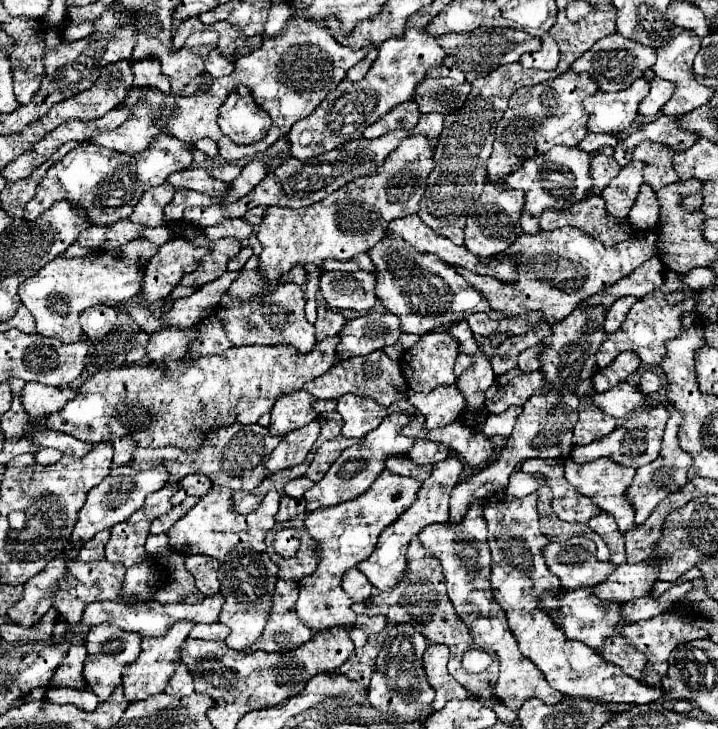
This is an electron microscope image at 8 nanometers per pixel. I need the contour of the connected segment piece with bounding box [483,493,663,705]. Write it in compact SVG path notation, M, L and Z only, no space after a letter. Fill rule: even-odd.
M531 493L523 499L505 497L499 503L487 503L483 517L489 529L489 551L491 551L491 591L493 599L501 605L507 615L509 629L519 643L521 653L535 663L537 669L545 675L547 683L563 693L565 697L585 697L605 703L653 703L663 691L659 687L641 685L637 679L625 675L621 667L605 663L591 647L581 645L579 641L565 641L565 633L549 621L549 615L537 609L537 593L541 589L559 589L557 577L549 573L545 559L541 557L541 547L549 543L539 531L537 521L537 493Z

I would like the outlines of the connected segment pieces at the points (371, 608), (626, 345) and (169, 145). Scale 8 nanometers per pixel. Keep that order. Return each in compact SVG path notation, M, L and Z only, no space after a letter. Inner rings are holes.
M415 535L413 541L409 543L409 577L405 577L405 581L401 581L401 585L397 585L397 589L393 589L393 593L379 593L377 597L371 597L365 605L365 615L373 617L373 615L385 615L387 623L419 623L421 633L433 641L433 643L443 643L451 649L449 655L449 673L471 693L475 693L479 699L491 699L491 701L499 701L495 695L495 683L499 679L499 665L497 661L483 673L467 673L461 669L461 655L469 649L479 649L471 635L469 629L465 629L465 623L457 617L453 603L447 597L447 589L445 589L445 577L441 571L441 563L439 559L435 559L431 555L429 549L423 547L421 541L417 541L419 537Z
M665 271L663 273L663 285L657 291L653 291L653 293L645 295L643 299L639 299L639 303L633 305L633 309L629 311L629 317L623 321L621 329L615 331L615 333L611 333L607 337L607 341L603 343L601 351L597 351L597 365L599 367L607 367L607 365L613 363L613 359L621 351L629 351L629 349L631 351L637 351L637 355L641 357L643 363L647 363L647 365L659 365L661 359L663 359L663 355L665 355L663 343L667 339L671 339L671 337L681 335L681 315L687 313L687 311L689 313L695 313L697 295L691 289L685 289L687 291L687 297L679 305L673 305L671 307L665 301L665 293L667 291L675 291L675 289L685 289L685 285L681 285L681 275L677 275L673 271Z
M159 133L153 137L149 147L137 155L117 153L101 145L83 141L79 147L69 151L63 159L51 165L37 185L35 197L25 207L25 219L33 221L43 215L55 201L67 199L73 205L81 205L89 211L91 225L113 225L133 213L133 207L141 195L153 187L161 185L171 173L187 169L193 163L191 145L179 141L169 133Z

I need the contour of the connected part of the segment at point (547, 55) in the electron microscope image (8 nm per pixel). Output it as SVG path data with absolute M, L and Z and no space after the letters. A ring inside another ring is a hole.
M547 33L545 37L541 37L541 49L535 51L535 53L523 53L519 63L523 67L545 69L545 71L557 69L557 63L559 63L559 45L557 45L557 41Z

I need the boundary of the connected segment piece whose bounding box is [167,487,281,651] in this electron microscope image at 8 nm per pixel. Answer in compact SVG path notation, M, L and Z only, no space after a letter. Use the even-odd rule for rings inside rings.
M213 487L199 503L181 517L173 529L167 531L169 545L181 555L209 555L221 561L221 593L225 593L225 605L219 621L231 629L225 643L231 649L243 651L259 639L269 609L271 595L277 583L277 565L269 559L265 547L265 535L275 525L275 513L279 509L279 493L269 491L257 511L241 515L233 509L233 491Z

